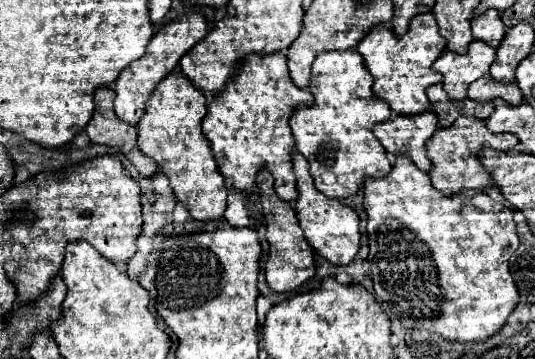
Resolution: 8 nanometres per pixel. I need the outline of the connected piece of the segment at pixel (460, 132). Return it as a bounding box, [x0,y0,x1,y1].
[426,116,518,196]

